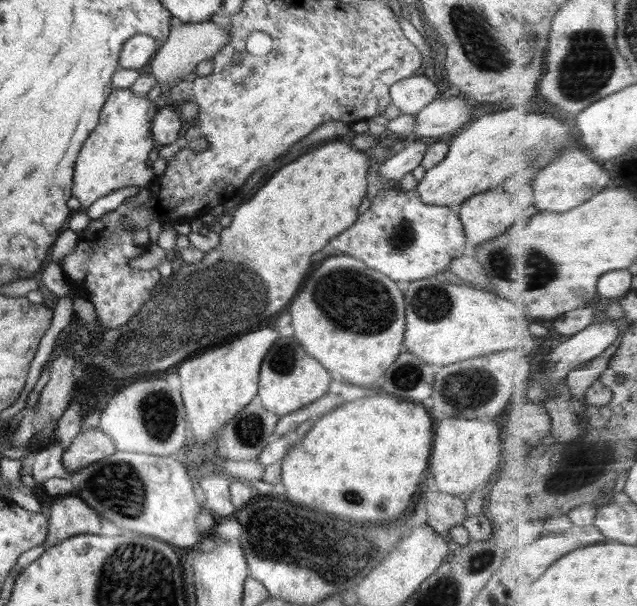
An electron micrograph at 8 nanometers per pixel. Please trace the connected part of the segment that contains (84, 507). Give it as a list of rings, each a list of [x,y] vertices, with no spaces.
[[[75,493],[58,496],[50,506],[48,514],[48,532],[44,543],[45,549],[52,548],[77,534],[100,534],[101,517]]]

